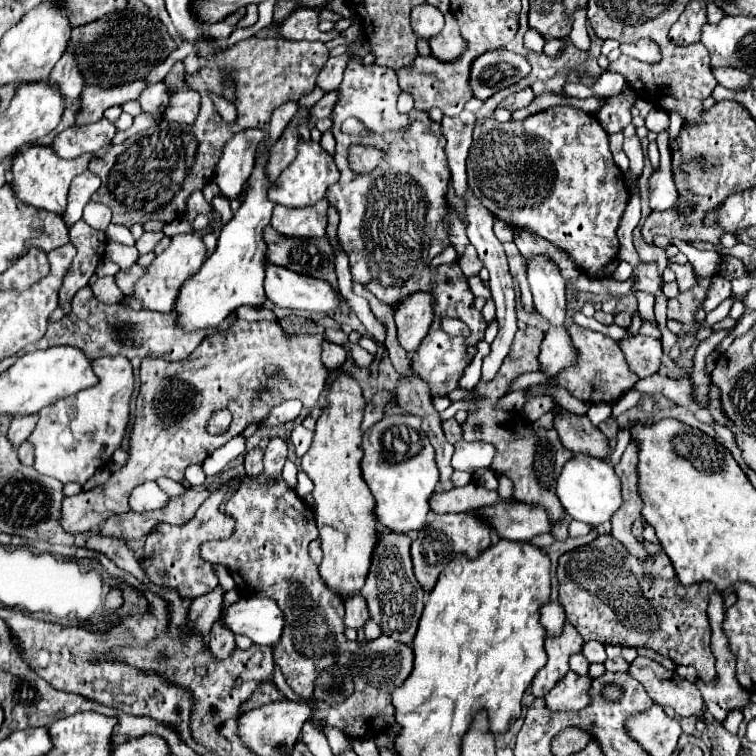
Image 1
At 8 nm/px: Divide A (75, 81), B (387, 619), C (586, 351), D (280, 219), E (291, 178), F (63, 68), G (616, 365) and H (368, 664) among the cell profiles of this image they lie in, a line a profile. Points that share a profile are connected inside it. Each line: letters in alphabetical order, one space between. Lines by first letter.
A F
B
C G
D
E
H

